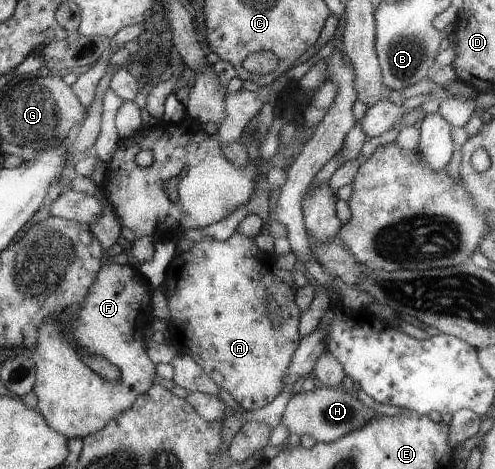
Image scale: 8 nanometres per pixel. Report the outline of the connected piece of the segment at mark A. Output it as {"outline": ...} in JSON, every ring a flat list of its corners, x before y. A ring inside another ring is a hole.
{"outline":[[233,232,223,242,209,236,182,253,177,253,168,263,167,277,161,290,168,303,170,319,166,326,170,332,167,345,173,346,177,354,191,356,207,377,217,387,225,390,225,398,231,405,250,411,263,407,277,396,282,387,282,377,291,359,292,351,298,349,300,335,298,323,301,313,293,302,296,286,291,270,281,271,275,255,261,251,253,238,245,238],[267,293,275,299,282,319,281,327,275,331,265,313,264,299]]}

